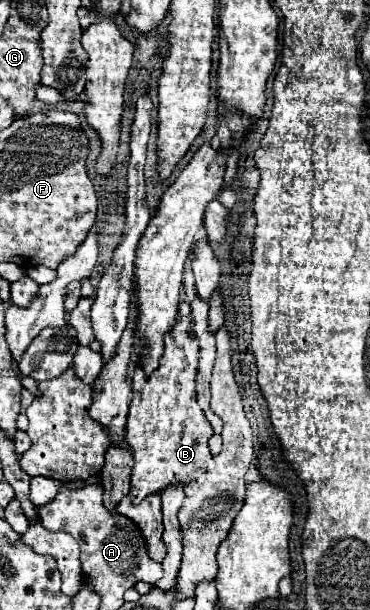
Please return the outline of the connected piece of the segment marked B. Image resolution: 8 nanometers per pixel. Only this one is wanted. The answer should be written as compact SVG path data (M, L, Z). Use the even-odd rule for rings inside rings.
M187 303L179 305L179 319L175 327L165 335L165 349L159 357L159 367L153 371L149 379L141 369L133 373L133 401L127 415L125 425L125 445L133 453L133 469L131 469L131 503L139 505L145 497L153 493L161 493L171 485L201 485L207 473L207 467L213 463L213 455L207 447L207 439L211 437L211 425L207 423L197 399L195 399L195 375L199 363L199 341L191 335L191 309Z

